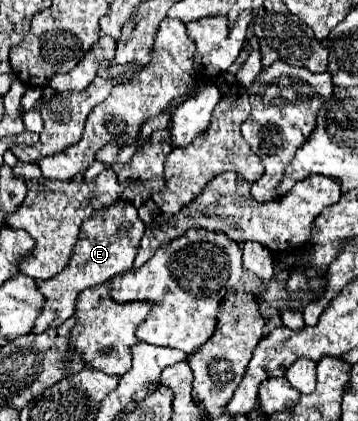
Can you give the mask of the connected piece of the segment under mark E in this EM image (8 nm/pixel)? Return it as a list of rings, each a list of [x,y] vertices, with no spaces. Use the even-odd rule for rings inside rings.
[[[115,202],[115,206],[109,206],[107,210],[97,210],[91,218],[85,218],[67,268],[63,268],[63,272],[59,272],[51,280],[37,280],[37,288],[43,294],[45,304],[35,320],[31,334],[41,334],[69,320],[75,310],[75,300],[85,288],[105,284],[115,274],[123,274],[131,270],[143,232],[145,232],[145,224],[139,220],[137,208],[129,202]]]

